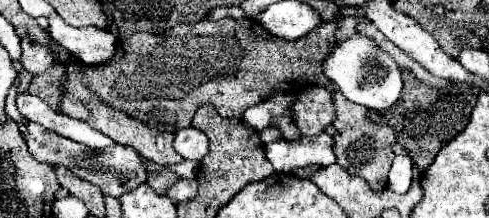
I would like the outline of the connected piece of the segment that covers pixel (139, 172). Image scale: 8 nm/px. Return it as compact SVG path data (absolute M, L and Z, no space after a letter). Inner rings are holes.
M27 123L27 147L35 159L49 163L49 165L65 165L79 179L85 179L85 181L97 185L103 191L103 195L121 197L127 191L135 189L137 185L145 183L145 179L147 179L147 171L141 165L141 155L131 147L115 145L109 149L89 149L89 147L85 147L77 141L65 139L59 133L53 133L37 123Z

